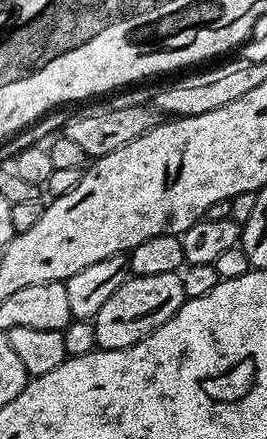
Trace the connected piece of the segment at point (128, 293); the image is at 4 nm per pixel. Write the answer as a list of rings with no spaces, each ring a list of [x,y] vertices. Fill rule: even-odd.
[[[179,273],[128,276],[127,280],[121,283],[121,287],[117,287],[113,295],[109,295],[108,301],[93,318],[96,346],[101,349],[124,349],[145,339],[153,331],[157,331],[161,323],[169,323],[169,319],[177,315],[186,300],[185,287],[181,287]]]

